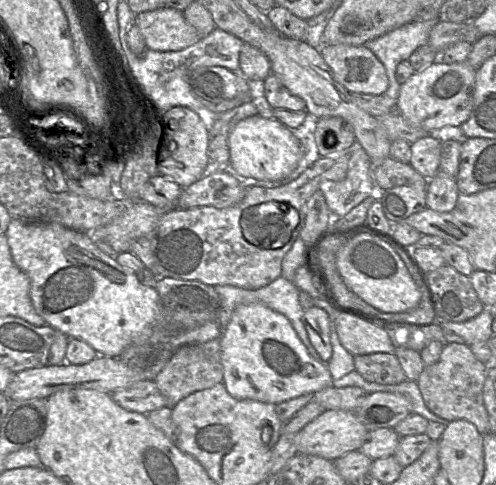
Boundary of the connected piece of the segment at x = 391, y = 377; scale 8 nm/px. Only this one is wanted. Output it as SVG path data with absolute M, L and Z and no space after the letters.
M372 353L354 356L354 367L366 381L394 385L407 380L394 353Z

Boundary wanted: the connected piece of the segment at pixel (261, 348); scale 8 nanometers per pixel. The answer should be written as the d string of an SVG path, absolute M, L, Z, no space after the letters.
M262 303L238 305L220 343L223 384L236 399L276 405L332 386L327 365L311 356L288 318Z

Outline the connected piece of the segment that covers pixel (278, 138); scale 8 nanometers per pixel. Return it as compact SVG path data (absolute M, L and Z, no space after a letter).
M262 101L262 112L238 122L228 136L230 163L233 169L246 177L258 180L286 182L298 167L302 147L291 129L272 117L272 109Z

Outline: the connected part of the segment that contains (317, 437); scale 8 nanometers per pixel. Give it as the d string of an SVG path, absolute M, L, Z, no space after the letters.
M325 410L313 421L295 434L294 441L298 454L319 456L331 461L343 455L358 451L368 433L354 411Z

